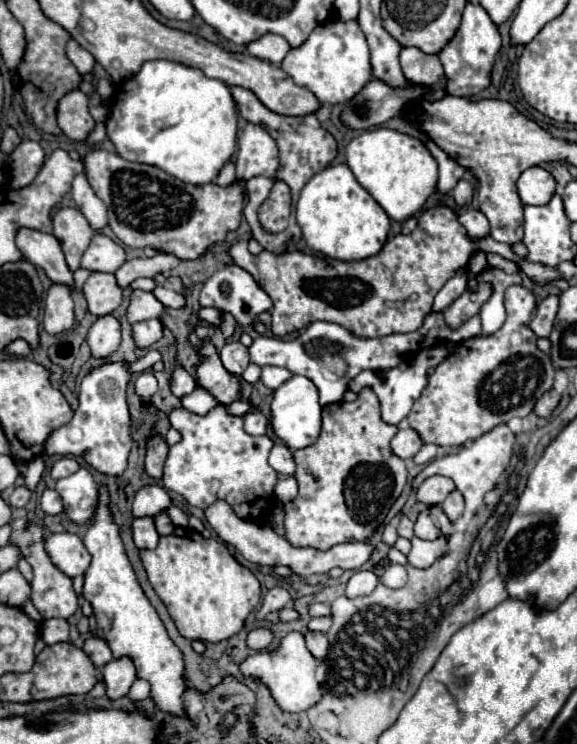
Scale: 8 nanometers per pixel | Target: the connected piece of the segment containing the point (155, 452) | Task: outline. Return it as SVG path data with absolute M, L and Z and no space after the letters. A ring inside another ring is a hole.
M154 435L148 441L148 453L146 453L146 471L150 477L154 477L154 479L162 477L162 465L166 461L166 455L168 455L166 441L162 437Z

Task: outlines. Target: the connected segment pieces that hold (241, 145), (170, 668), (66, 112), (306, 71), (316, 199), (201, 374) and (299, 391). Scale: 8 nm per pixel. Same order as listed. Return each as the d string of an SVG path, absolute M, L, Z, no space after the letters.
M248 123L238 137L238 155L236 155L236 177L272 177L278 171L278 147L276 141L260 127Z
M100 485L98 507L92 517L92 523L84 535L84 545L92 555L92 563L84 573L84 599L88 599L94 607L94 617L98 623L98 637L102 637L114 657L128 655L138 671L140 679L148 679L152 689L150 695L156 701L156 707L172 713L172 715L186 715L182 703L182 691L186 689L184 679L184 663L180 649L170 641L156 609L150 605L146 595L142 593L134 569L126 557L120 527L112 517L110 511L110 489Z
M82 91L66 93L58 103L58 127L74 141L84 139L80 133L92 133L96 121L88 113L88 97Z
M326 21L318 25L302 43L302 47L292 47L280 67L298 83L316 95L320 103L346 103L352 99L370 79L370 53L366 37L362 35L356 21Z
M346 163L328 165L306 183L296 205L296 219L312 251L340 261L362 261L378 255L390 233L390 217L356 181Z
M204 339L198 353L202 355L196 365L196 385L210 391L218 403L230 405L242 395L242 379L226 371L212 341Z
M292 375L288 381L284 381L276 391L272 399L272 429L274 433L290 447L290 449L304 449L310 443L314 443L320 435L322 427L322 407L318 403L318 387L310 383L304 375Z

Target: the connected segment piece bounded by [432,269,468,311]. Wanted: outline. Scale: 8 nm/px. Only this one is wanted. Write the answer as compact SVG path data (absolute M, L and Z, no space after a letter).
M458 269L456 275L438 291L436 299L434 299L434 311L444 311L454 299L458 299L468 287L468 279L466 279L466 269Z

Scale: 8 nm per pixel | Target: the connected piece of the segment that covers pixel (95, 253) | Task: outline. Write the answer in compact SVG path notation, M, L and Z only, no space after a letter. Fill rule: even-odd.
M96 233L90 247L82 255L82 267L90 271L114 273L126 261L126 251L122 245L114 243L110 237Z

